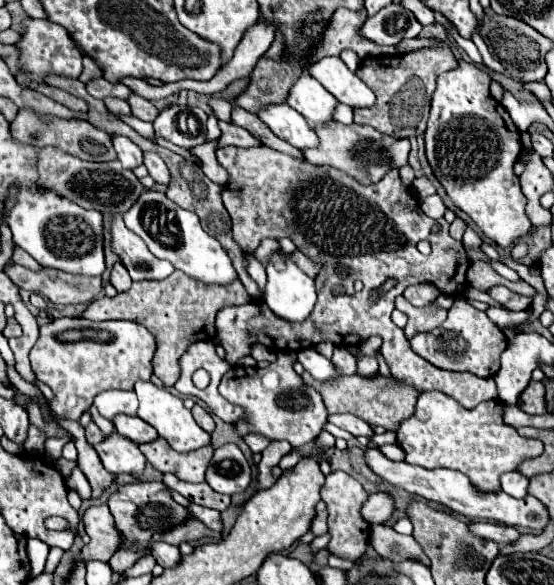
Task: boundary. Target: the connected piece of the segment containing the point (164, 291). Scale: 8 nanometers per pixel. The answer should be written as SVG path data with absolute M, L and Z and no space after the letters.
M175 270L169 278L161 282L133 282L127 292L121 292L113 298L103 296L93 300L83 318L89 320L131 320L143 324L149 332L155 334L157 350L153 356L153 374L163 380L165 386L173 386L181 374L179 358L191 342L213 340L215 336L215 314L225 306L247 304L251 298L245 292L243 284L237 280L227 286L207 286L187 274Z

